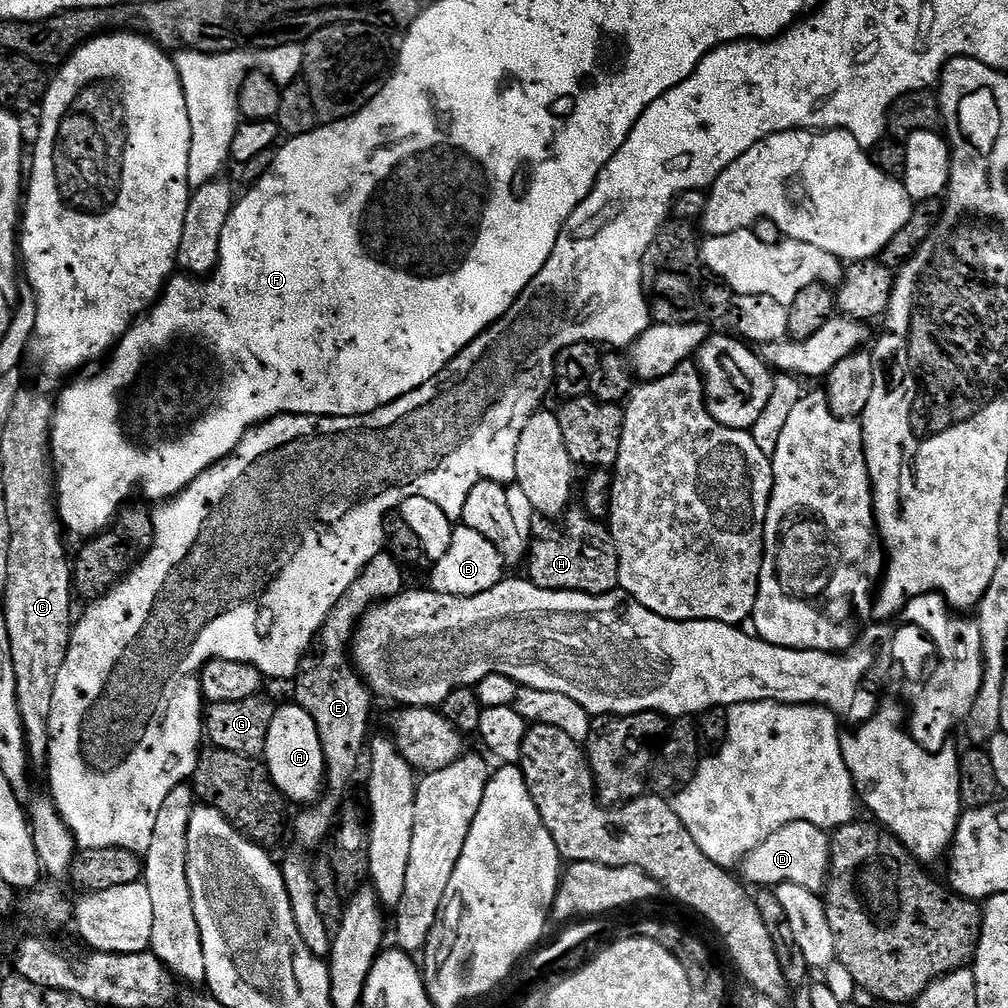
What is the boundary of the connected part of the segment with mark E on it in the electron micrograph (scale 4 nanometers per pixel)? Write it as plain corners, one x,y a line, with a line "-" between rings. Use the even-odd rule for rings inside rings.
381,550
364,567
362,574
358,574
356,581
346,590
346,594
342,594
340,601
332,607
331,614
320,627
318,643
314,648
317,656
305,655
294,677
295,703
304,708
306,714
310,714
310,718
314,718
320,735
327,791
347,790
348,783
356,776
360,755
363,752
365,755
366,745
370,740
368,719
372,716
374,696
350,659
350,645
356,626
373,604
388,600
405,591
405,588
404,572
400,569
399,562
388,553
388,550

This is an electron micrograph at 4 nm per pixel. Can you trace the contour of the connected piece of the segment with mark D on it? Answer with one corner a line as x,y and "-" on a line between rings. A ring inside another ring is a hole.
790,822
784,824
782,830
774,830
774,834
770,834
770,838
762,842
762,846
752,848
747,858
739,865
738,872
749,885
797,884
820,894
827,885
831,862
832,841
825,829
810,822

